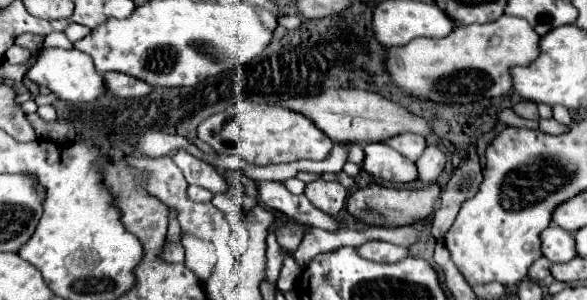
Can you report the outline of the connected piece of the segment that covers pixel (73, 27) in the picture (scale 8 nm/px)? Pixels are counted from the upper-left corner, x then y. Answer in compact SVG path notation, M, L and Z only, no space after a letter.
M69 24L67 28L65 28L65 34L67 34L67 38L71 40L71 42L77 42L77 40L81 40L83 36L87 36L91 30L89 28L85 28L85 26L81 26L81 24Z

